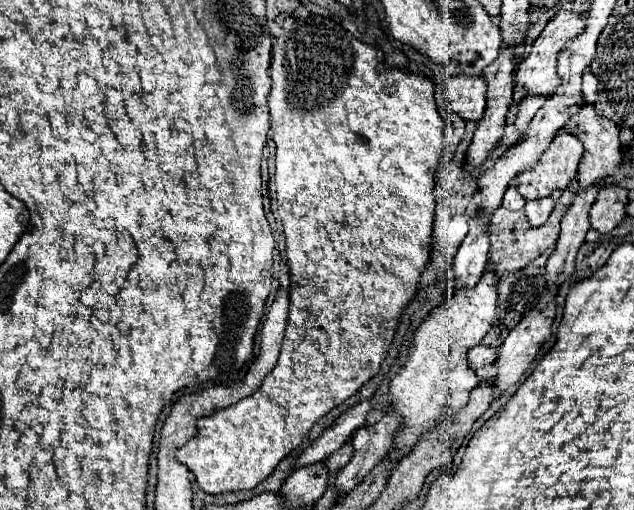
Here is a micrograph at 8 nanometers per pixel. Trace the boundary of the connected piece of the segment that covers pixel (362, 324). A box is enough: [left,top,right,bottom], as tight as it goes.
[177,16,445,494]

